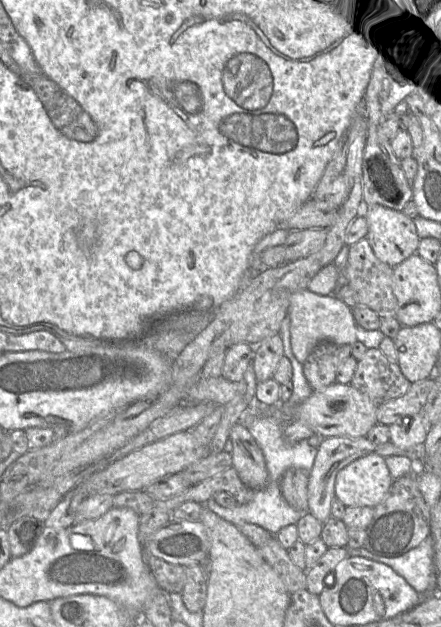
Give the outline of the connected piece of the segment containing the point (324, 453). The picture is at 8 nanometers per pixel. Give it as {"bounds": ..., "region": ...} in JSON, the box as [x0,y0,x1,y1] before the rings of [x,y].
{"bounds":[308,437,425,524],"region":[[[329,437],[324,438],[313,467],[309,472],[308,482],[308,512],[316,519],[325,524],[331,517],[332,502],[335,499],[335,481],[340,470],[349,465],[351,462],[369,454],[377,454],[382,457],[388,456],[405,456],[413,459],[422,459],[425,461],[425,444],[416,445],[412,448],[399,448],[390,441],[385,444],[374,444],[366,437]]]}

